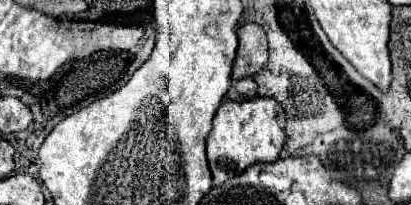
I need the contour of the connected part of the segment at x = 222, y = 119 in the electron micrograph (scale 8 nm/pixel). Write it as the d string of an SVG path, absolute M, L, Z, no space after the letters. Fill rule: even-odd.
M256 96L244 102L224 100L214 116L212 130L206 138L206 156L214 186L220 186L228 178L242 174L256 162L276 162L286 144L284 120L284 108L274 98Z

